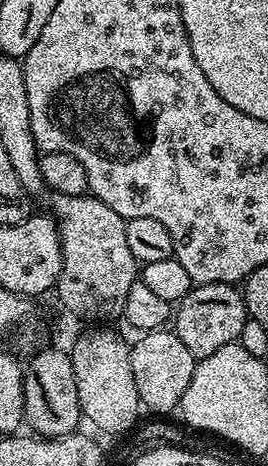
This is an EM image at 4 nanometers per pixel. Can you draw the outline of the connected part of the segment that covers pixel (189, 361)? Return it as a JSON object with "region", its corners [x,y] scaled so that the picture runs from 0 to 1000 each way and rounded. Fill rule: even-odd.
{"region":[[[593,706],[552,710],[511,721],[515,730],[481,738],[493,807],[507,818],[507,843],[534,876],[590,895],[619,895],[631,882],[668,880],[687,835],[701,835],[701,818],[716,818],[724,781],[716,758],[701,758],[687,732],[646,706]]]}

